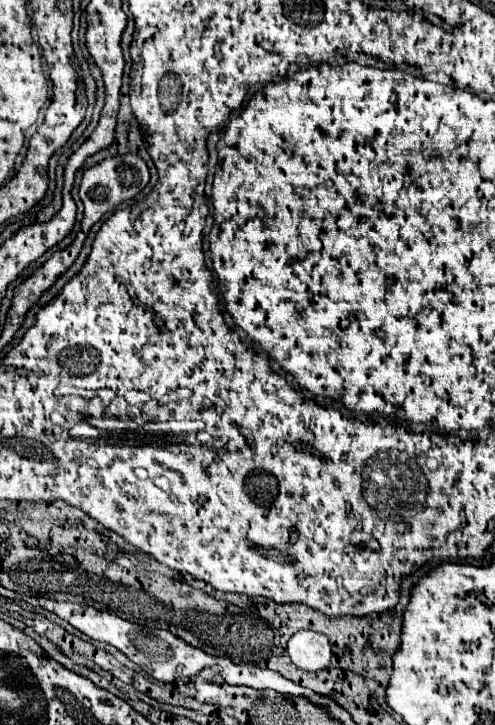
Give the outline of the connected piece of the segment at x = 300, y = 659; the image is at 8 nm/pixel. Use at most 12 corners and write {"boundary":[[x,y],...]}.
{"boundary":[[298,631],[288,655],[302,671],[328,667],[328,637]]}

